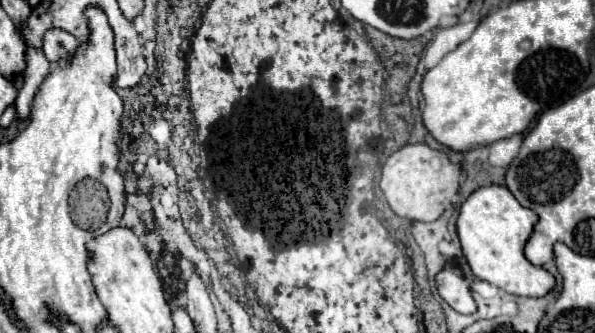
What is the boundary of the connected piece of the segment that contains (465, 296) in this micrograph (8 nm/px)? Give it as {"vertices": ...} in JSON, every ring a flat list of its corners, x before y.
{"vertices":[[441,268,435,276,437,282,437,290,441,294,441,298,455,308,461,314,473,314,475,312,475,302,471,298,471,288,465,282,465,278,457,272,453,272,451,268]]}

